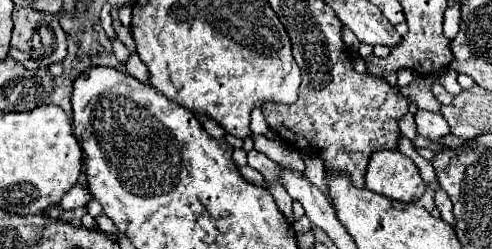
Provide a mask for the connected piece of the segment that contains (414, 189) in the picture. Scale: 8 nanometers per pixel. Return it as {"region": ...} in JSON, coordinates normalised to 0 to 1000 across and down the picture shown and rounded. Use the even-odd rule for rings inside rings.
{"region":[[[772,602],[756,618],[744,675],[744,755],[797,803],[846,811],[862,779],[866,739],[837,635],[809,602]]]}

